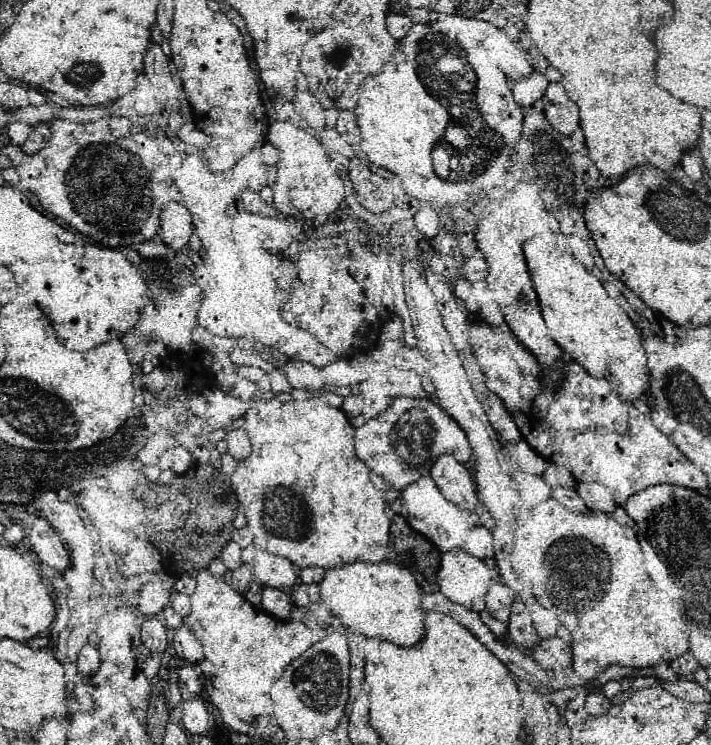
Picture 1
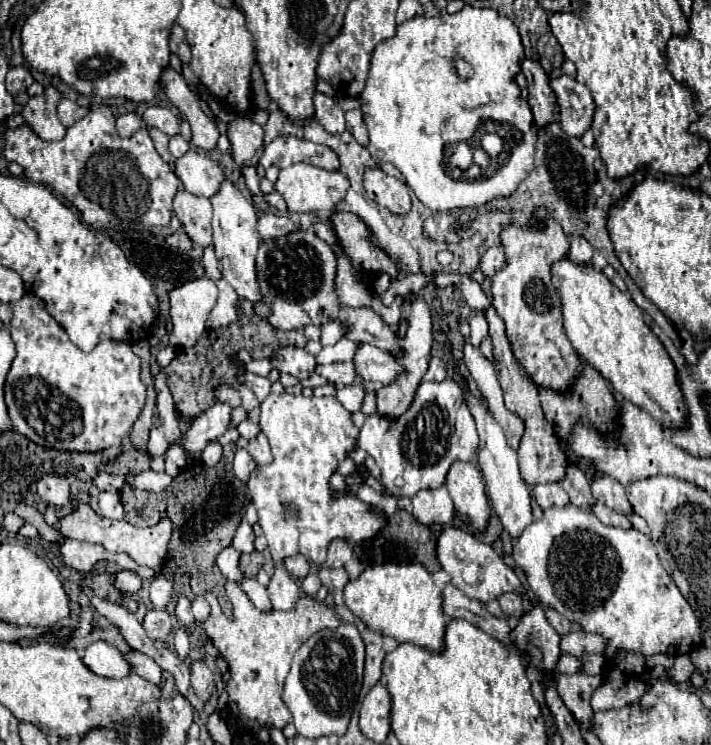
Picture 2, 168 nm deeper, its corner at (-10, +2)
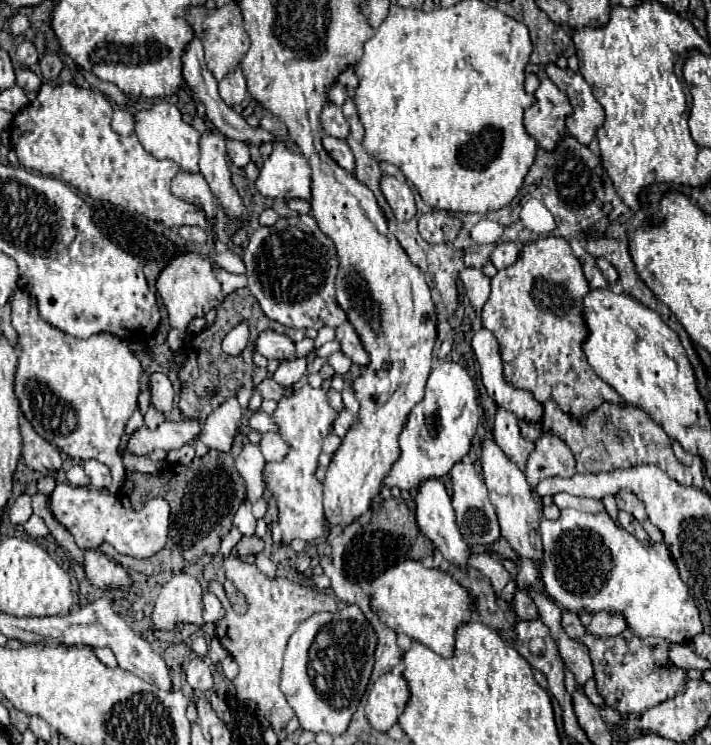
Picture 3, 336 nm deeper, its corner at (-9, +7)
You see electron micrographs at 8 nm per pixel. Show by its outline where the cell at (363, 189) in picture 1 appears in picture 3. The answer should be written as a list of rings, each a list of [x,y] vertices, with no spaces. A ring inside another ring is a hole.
[[[383,176],[381,178],[381,190],[399,222],[407,222],[415,216],[415,200],[413,200],[413,190],[403,178],[395,176]]]

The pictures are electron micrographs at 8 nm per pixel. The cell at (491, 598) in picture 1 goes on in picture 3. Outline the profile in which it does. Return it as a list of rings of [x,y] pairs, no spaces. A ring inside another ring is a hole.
[[[517,590],[515,592],[515,596],[513,596],[513,608],[515,608],[515,612],[517,612],[517,616],[521,620],[537,620],[539,618],[535,602],[523,590]]]

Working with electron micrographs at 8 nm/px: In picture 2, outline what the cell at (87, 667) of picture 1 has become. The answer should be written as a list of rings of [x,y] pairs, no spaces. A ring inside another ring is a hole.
[[[96,641],[90,647],[86,647],[82,661],[92,673],[100,677],[122,679],[130,673],[130,665],[126,663],[124,655],[104,641]]]

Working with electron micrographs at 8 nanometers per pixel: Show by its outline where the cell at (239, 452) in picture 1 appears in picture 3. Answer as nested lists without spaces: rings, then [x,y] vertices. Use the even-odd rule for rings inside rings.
[[[277,432],[263,434],[259,448],[261,448],[267,462],[281,462],[285,458],[285,454],[289,452],[289,446],[285,446],[285,440]]]

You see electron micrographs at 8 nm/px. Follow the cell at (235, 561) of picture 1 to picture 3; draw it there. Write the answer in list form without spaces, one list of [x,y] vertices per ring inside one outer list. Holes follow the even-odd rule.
[[[245,500],[241,506],[239,506],[239,510],[237,510],[237,514],[235,514],[235,518],[233,518],[233,524],[245,534],[245,536],[253,536],[255,534],[255,516],[251,514],[251,502],[249,500]]]

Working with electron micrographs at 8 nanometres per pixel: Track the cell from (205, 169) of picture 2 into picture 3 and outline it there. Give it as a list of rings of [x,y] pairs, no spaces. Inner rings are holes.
[[[157,102],[149,110],[137,110],[135,118],[135,134],[143,148],[155,158],[171,158],[185,172],[199,172],[199,138],[201,134],[187,122],[183,122],[181,112],[175,104]]]

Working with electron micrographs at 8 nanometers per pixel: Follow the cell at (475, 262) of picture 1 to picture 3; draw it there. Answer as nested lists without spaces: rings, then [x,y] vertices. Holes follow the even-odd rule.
[[[499,242],[491,254],[491,262],[495,264],[497,270],[503,270],[503,268],[509,268],[511,264],[517,262],[519,258],[519,246],[515,242]]]

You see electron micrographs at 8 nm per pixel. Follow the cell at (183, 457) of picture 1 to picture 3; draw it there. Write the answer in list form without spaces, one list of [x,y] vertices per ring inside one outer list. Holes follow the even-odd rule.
[[[153,372],[149,376],[149,390],[151,390],[151,402],[155,408],[159,408],[163,414],[171,412],[173,406],[173,388],[163,372]]]

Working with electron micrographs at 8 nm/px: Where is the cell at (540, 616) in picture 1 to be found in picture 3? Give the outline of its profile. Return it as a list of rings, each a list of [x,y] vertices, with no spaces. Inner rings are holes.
[[[569,610],[563,612],[563,628],[569,638],[577,640],[589,650],[593,670],[595,670],[593,678],[595,678],[599,696],[605,700],[607,706],[613,706],[623,714],[645,712],[665,702],[665,698],[675,698],[685,688],[687,670],[675,666],[669,660],[671,642],[665,642],[663,638],[649,636],[641,640],[629,628],[625,628],[621,634],[613,638],[597,638],[589,634],[587,626],[581,624],[579,616]]]

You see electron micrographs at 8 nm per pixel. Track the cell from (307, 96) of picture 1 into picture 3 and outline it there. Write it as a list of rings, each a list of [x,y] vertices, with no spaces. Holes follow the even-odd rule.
[[[327,104],[323,108],[323,112],[321,112],[321,122],[323,122],[325,134],[335,136],[335,138],[341,138],[341,140],[345,140],[349,136],[349,124],[343,118],[343,112],[341,112],[339,106]]]

